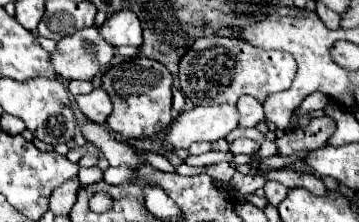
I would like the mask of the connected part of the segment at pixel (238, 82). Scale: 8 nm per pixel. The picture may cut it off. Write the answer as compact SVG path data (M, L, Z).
M204 36L180 62L180 86L194 106L208 104L236 104L244 94L256 98L260 104L274 94L286 90L296 74L296 60L288 52L260 50L238 38Z

